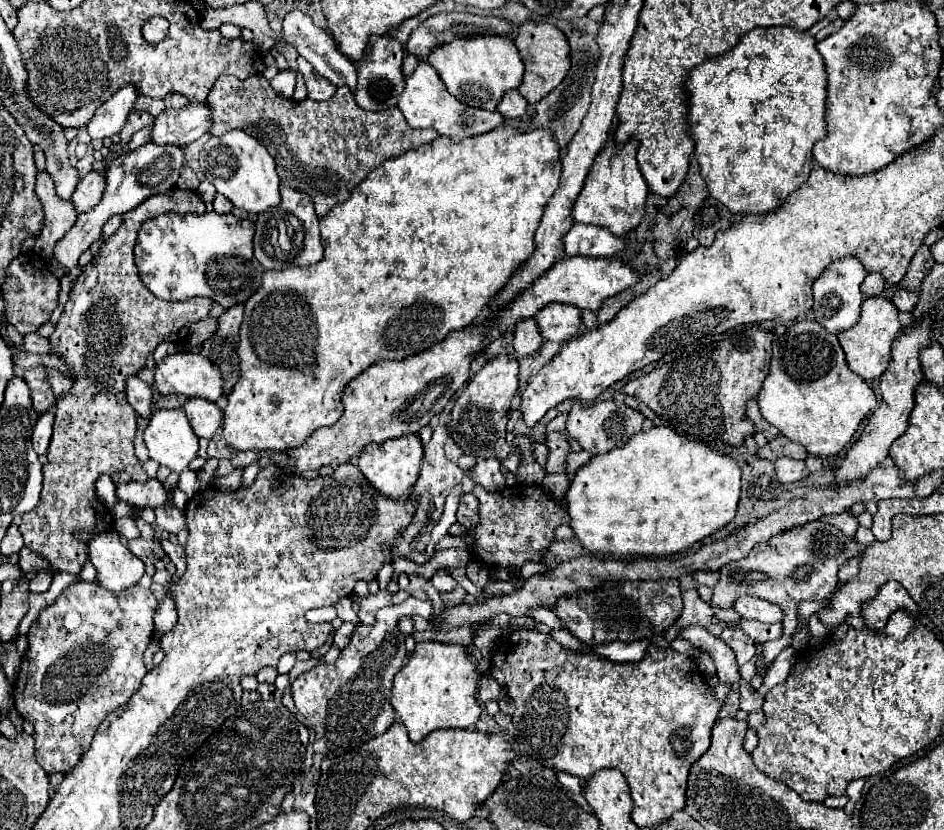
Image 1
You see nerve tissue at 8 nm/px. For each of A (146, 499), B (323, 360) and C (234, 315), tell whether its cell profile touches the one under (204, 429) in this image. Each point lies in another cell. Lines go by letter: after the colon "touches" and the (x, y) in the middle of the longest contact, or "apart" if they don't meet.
A: apart
B: touches (223, 415)
C: apart

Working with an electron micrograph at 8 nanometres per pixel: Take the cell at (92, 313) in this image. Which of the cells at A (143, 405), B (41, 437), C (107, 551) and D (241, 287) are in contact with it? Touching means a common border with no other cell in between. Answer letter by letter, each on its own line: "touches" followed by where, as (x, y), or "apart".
A: touches (127, 397)
B: touches (51, 431)
C: touches (89, 550)
D: touches (138, 270)

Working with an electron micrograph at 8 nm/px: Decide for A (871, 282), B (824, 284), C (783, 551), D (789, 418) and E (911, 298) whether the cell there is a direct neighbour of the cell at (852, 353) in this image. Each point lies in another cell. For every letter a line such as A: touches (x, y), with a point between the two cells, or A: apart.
A: touches (873, 296)
B: touches (856, 322)
C: apart
D: touches (847, 365)
E: touches (895, 306)

